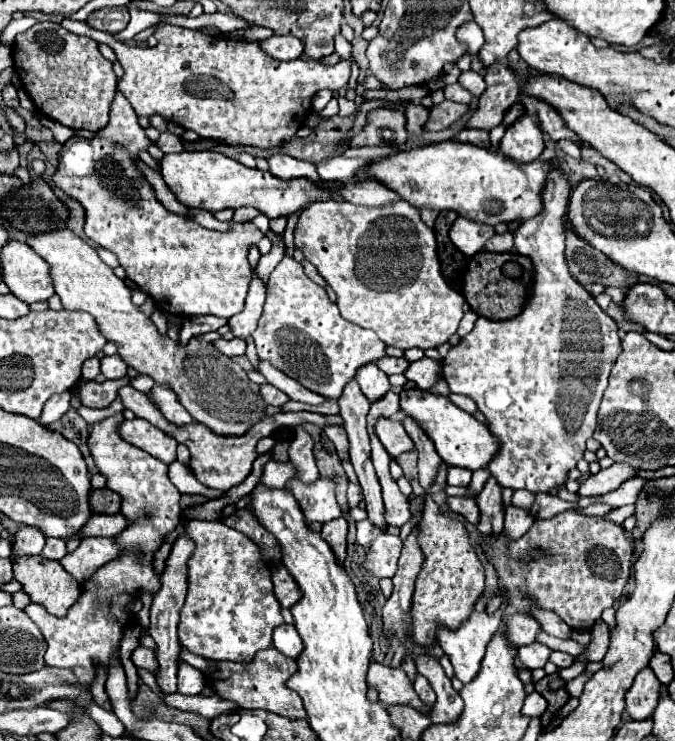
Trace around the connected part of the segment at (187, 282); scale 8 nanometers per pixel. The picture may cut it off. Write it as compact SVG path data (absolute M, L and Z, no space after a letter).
M121 91L115 93L115 99L111 103L111 123L97 135L99 137L89 141L67 141L59 153L57 173L53 175L55 185L85 207L85 235L93 239L97 245L115 253L119 265L127 273L127 279L145 289L145 293L153 297L155 305L161 311L171 313L173 317L187 319L195 315L215 315L229 319L235 313L243 311L247 287L251 283L251 265L247 261L247 251L251 245L259 243L263 233L253 223L235 221L229 223L231 231L219 233L201 227L189 217L181 217L167 211L155 199L153 187L133 165L133 157L137 157L141 149L147 149L151 141L147 139L145 129L137 123L137 115Z

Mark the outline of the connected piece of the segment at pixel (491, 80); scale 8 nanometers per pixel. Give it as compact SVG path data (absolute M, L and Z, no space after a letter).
M495 61L485 73L487 89L479 97L479 109L473 113L469 127L491 131L503 121L505 111L519 97L519 81L507 61Z

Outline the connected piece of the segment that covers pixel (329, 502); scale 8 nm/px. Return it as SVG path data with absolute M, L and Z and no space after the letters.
M289 479L285 489L297 499L307 523L333 521L341 517L341 509L335 501L335 481L319 479L319 483L299 483L299 479Z

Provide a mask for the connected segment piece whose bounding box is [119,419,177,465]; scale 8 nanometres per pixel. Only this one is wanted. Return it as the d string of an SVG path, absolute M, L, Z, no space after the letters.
M145 419L123 421L121 427L119 427L119 433L127 443L147 451L149 455L163 461L165 465L171 465L177 459L177 453L175 453L177 451L177 441L175 441L175 437L167 435L159 427L147 423Z

